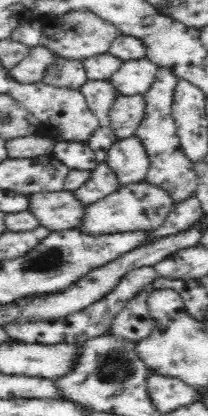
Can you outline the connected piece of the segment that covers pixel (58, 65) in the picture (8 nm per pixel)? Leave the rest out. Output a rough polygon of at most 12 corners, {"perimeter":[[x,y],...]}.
{"perimeter":[[57,57],[42,83],[79,90],[87,80],[81,60]]}

